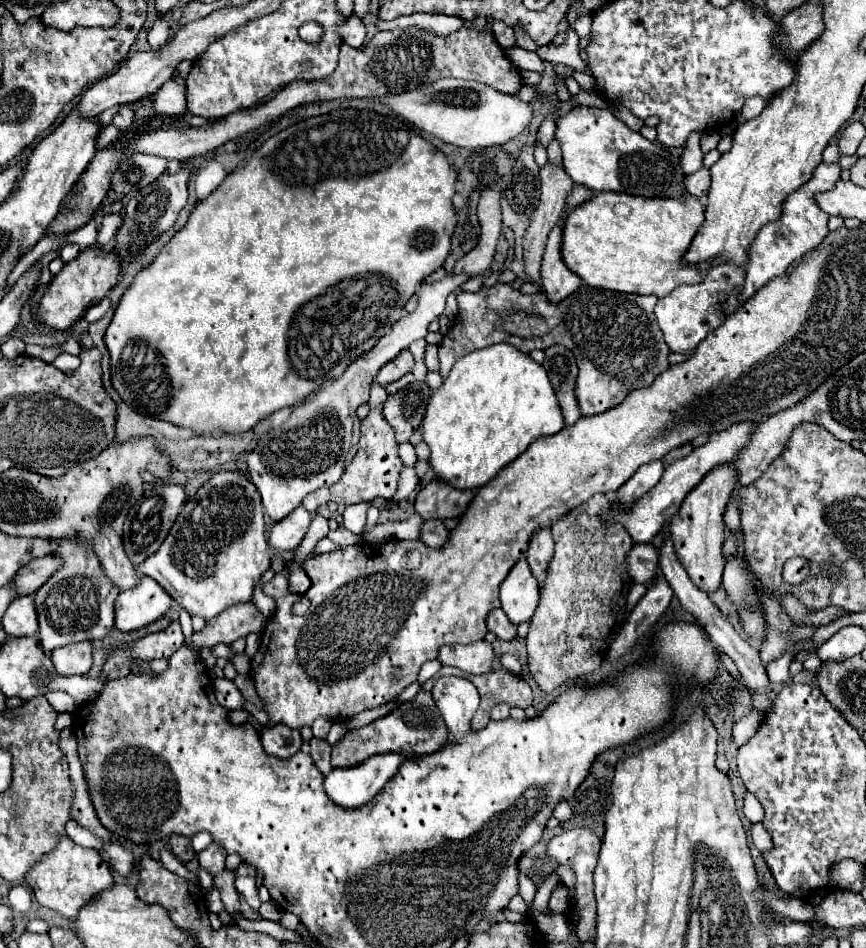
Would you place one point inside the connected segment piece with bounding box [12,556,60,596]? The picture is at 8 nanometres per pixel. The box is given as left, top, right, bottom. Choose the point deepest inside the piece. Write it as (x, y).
(28, 580)

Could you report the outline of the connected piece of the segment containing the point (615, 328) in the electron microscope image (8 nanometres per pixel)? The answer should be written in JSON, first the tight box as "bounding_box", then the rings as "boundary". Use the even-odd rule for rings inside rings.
{"bounding_box":[438,284,670,416],"boundary":[[[510,284],[480,288],[474,294],[460,292],[458,316],[438,346],[440,376],[446,378],[456,360],[468,352],[492,344],[504,342],[524,354],[562,344],[574,352],[580,370],[576,378],[576,398],[582,416],[602,414],[622,404],[632,390],[650,386],[654,378],[670,366],[670,350],[652,312],[656,300],[654,294],[636,296],[590,286],[580,286],[578,292],[560,304],[550,304],[544,292],[524,296]]]}

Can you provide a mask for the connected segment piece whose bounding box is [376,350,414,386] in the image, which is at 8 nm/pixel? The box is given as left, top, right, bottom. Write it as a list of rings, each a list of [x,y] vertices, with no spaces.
[[[402,350],[396,358],[386,362],[384,368],[380,368],[376,378],[378,378],[378,382],[382,386],[386,386],[386,384],[390,384],[394,380],[400,380],[404,374],[408,374],[412,370],[412,366],[414,366],[414,356],[408,350]]]

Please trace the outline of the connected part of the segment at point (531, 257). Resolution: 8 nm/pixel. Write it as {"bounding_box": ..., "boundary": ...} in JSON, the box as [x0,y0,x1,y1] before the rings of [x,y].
{"bounding_box":[524,162,574,284],"boundary":[[[546,162],[546,166],[540,168],[540,204],[534,210],[534,214],[530,216],[530,228],[526,230],[524,236],[524,274],[528,278],[528,282],[532,284],[540,284],[540,264],[542,264],[542,254],[546,248],[546,240],[548,234],[552,232],[552,228],[558,224],[558,220],[562,218],[562,214],[566,212],[566,198],[572,192],[574,182],[570,180],[570,176],[566,176],[566,168],[564,164],[550,164]]]}

